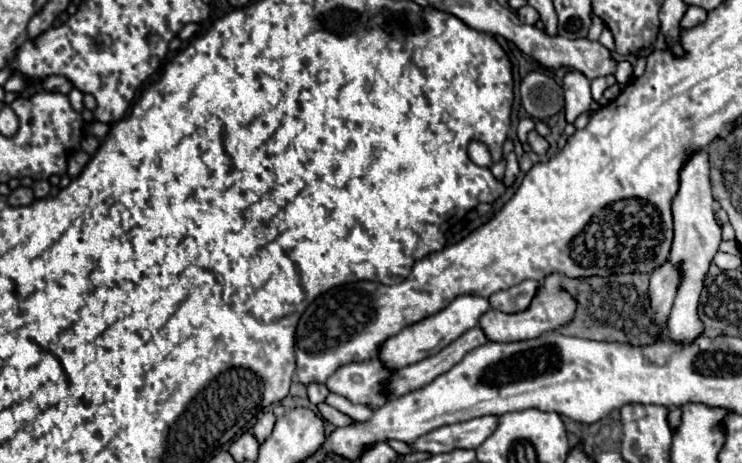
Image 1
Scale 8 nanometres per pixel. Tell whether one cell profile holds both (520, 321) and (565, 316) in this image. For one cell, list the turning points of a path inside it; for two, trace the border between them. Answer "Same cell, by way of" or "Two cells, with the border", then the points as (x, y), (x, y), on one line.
Same cell, by way of (553, 324)

